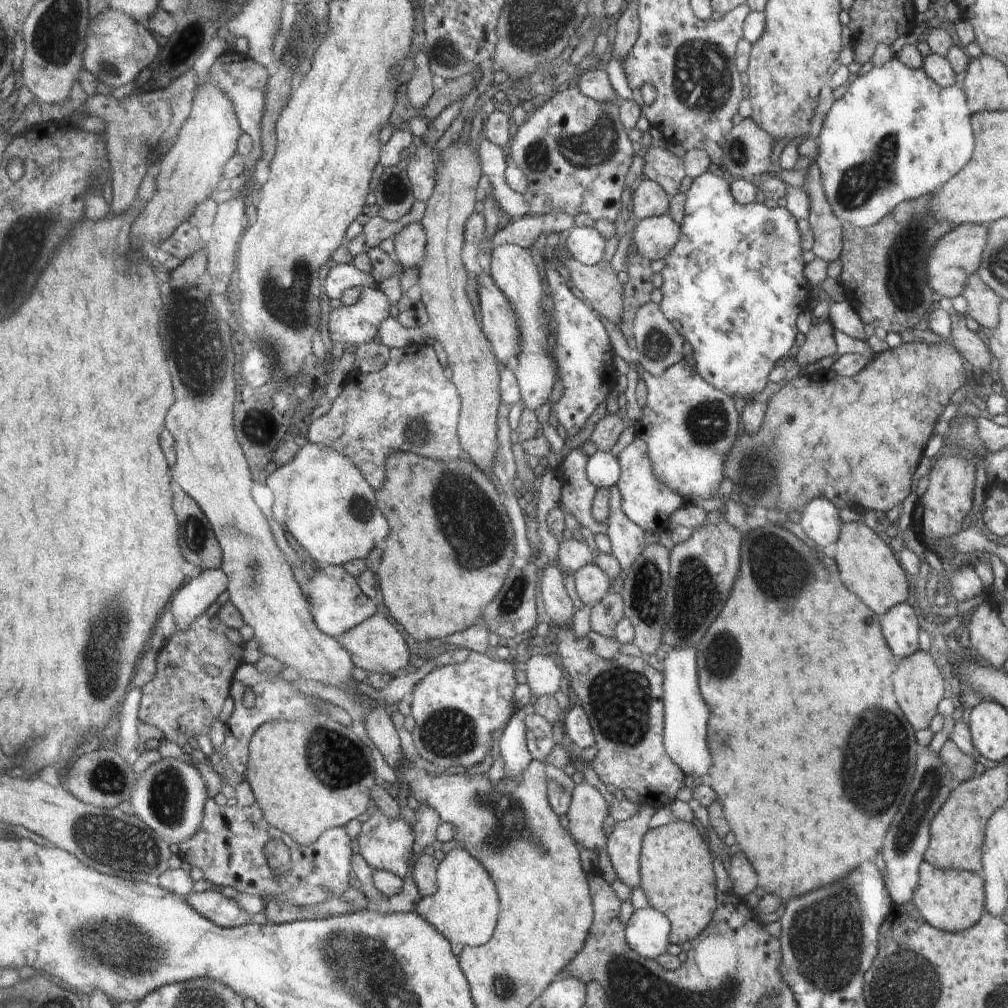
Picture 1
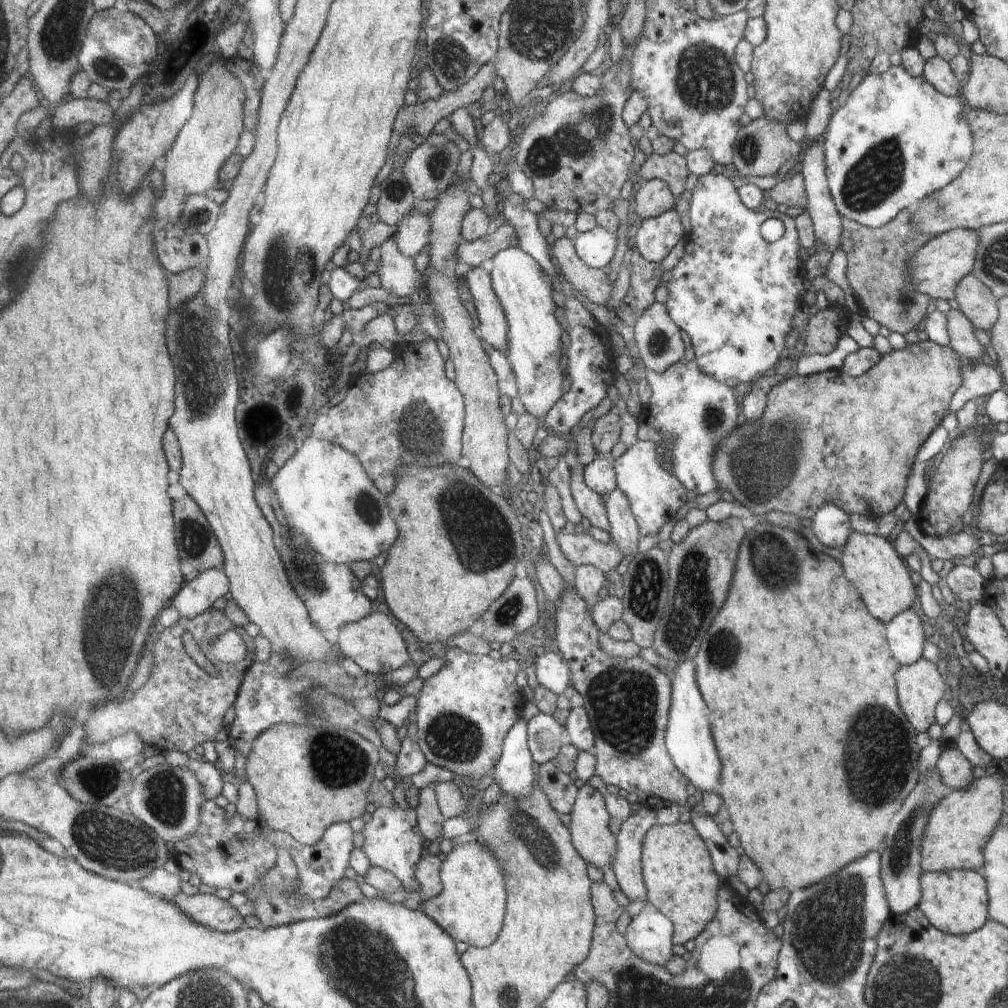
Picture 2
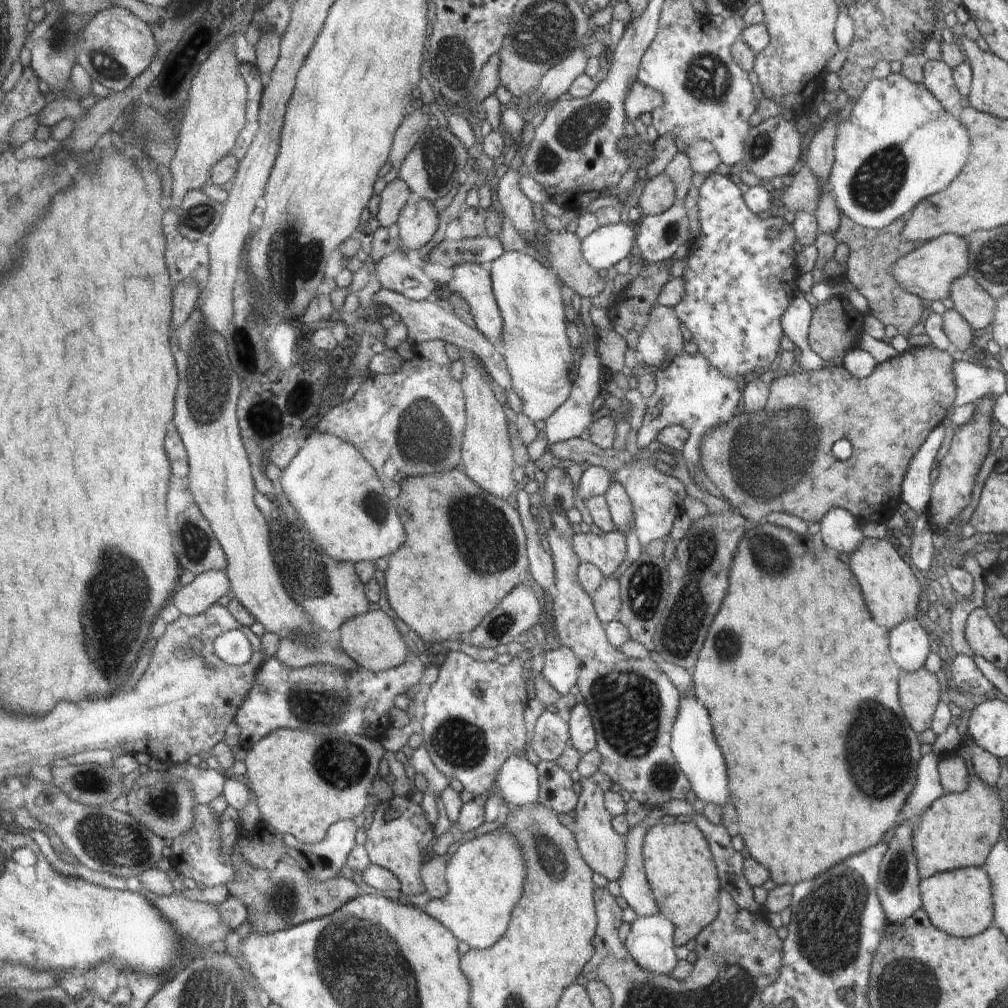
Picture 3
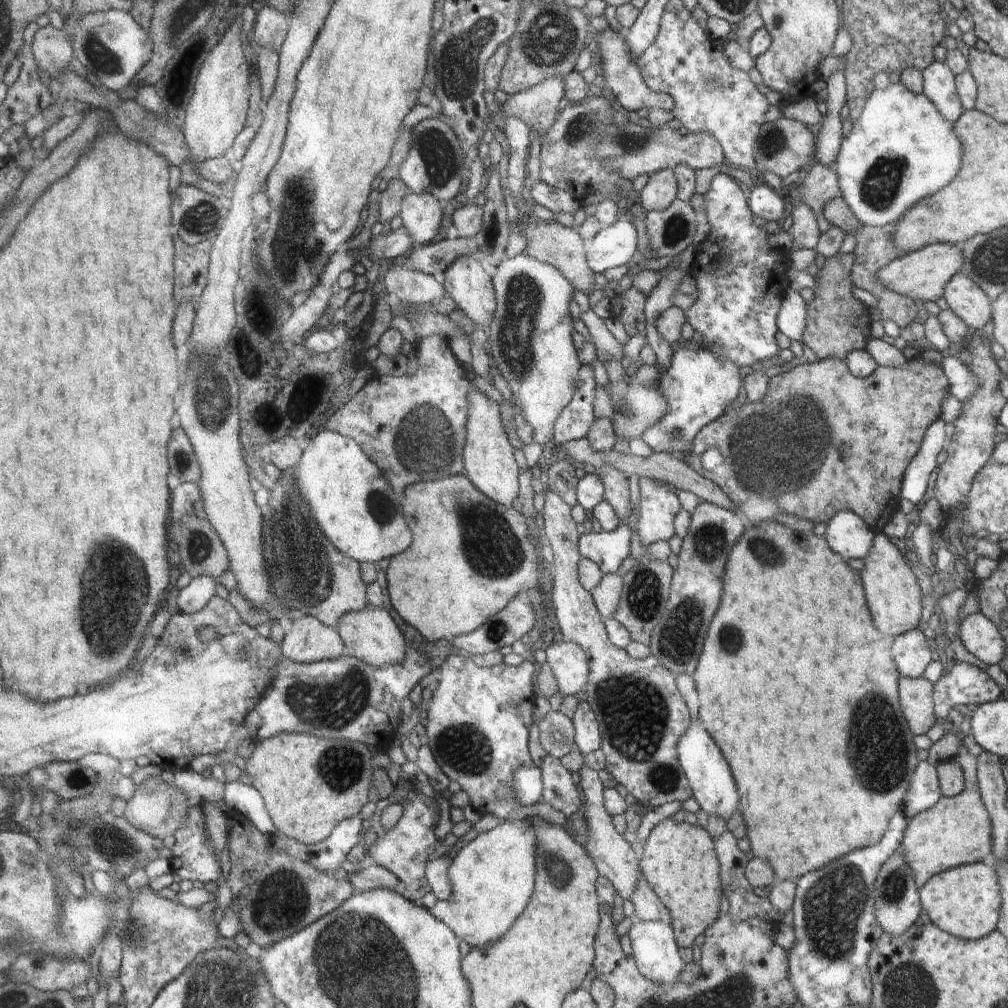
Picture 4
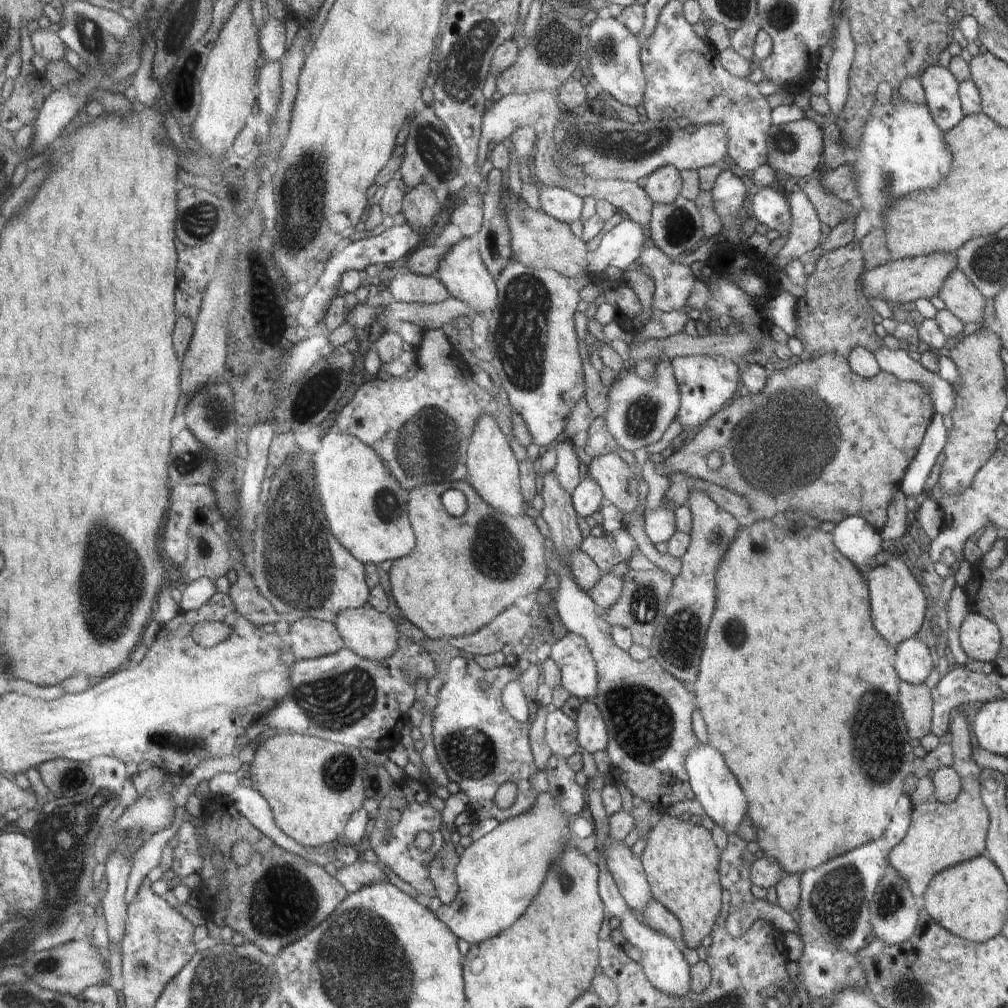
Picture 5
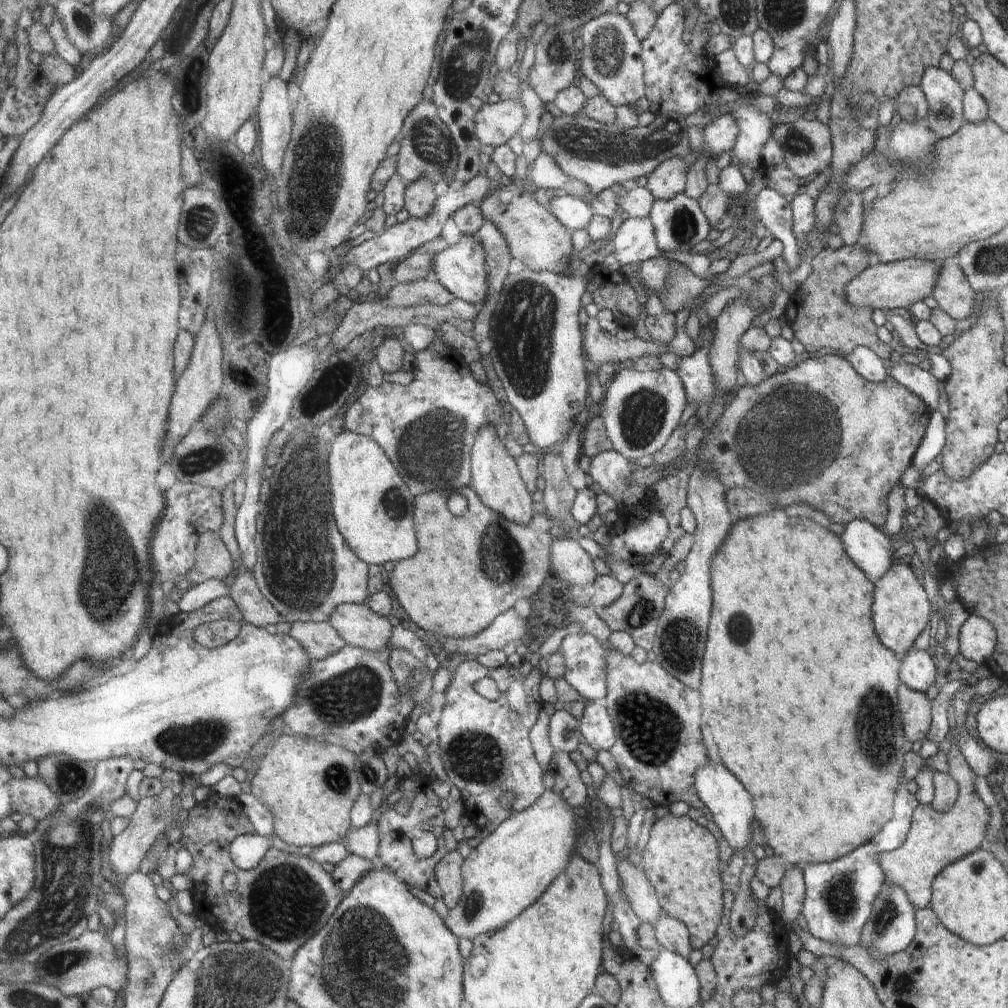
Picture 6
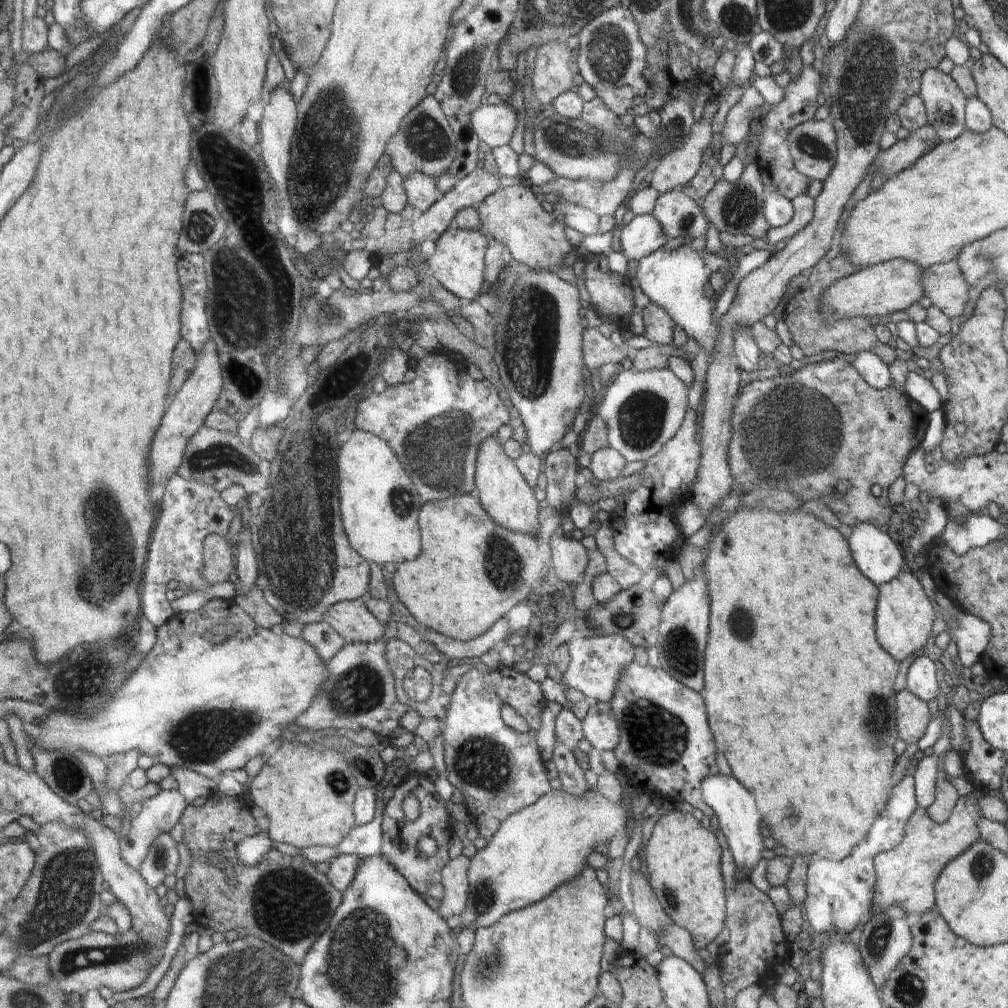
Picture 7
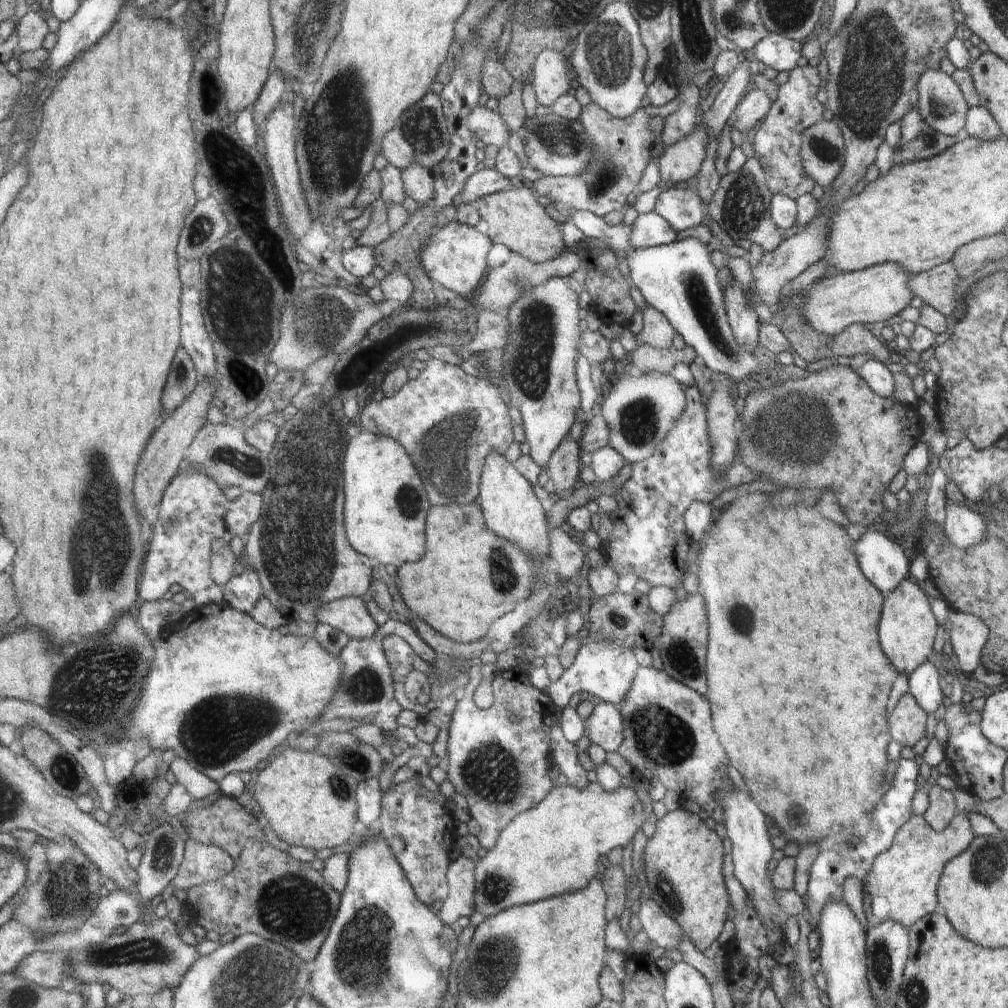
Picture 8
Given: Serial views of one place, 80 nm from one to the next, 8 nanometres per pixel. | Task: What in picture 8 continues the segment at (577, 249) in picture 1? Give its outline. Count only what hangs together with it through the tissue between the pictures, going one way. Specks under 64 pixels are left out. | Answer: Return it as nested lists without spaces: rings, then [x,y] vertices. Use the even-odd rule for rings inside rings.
[[[655,211],[639,214],[630,230],[630,242],[635,250],[670,244],[678,238],[676,230]]]

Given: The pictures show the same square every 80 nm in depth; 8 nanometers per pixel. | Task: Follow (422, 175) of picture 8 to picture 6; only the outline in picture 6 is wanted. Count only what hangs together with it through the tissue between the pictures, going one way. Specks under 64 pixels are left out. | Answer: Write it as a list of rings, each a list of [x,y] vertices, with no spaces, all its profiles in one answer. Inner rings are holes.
[[[426,177],[414,179],[407,185],[404,195],[405,208],[411,217],[424,218],[432,212],[438,197],[432,181]]]

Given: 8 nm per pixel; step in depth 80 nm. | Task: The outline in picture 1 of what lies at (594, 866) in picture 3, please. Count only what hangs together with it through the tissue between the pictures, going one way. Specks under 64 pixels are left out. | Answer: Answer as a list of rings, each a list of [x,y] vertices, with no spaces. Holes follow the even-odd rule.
[[[586,783],[574,787],[567,817],[572,838],[580,843],[581,848],[599,851],[607,850],[608,835],[604,832],[605,818],[610,814],[610,807],[600,792]]]

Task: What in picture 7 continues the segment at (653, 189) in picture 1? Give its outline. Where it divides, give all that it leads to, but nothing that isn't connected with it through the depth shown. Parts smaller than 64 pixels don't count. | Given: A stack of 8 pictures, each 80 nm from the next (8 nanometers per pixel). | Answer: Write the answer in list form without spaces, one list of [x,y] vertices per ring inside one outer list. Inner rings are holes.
[[[716,96],[710,97],[704,106],[702,117],[691,126],[690,136],[684,141],[684,144],[680,145],[672,152],[665,154],[658,160],[656,169],[652,174],[650,187],[655,188],[660,195],[671,191],[672,189],[681,189],[682,186],[688,184],[698,172],[703,161],[707,159],[713,134],[710,123],[712,122],[712,118],[714,118],[714,114],[716,114],[718,110],[719,101],[720,100],[718,100]]]

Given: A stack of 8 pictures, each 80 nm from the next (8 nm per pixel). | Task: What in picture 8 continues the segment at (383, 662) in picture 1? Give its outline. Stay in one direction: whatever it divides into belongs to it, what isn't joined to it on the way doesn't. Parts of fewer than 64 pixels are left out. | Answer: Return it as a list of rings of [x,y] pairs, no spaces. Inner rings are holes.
[[[342,598],[328,602],[317,613],[319,623],[340,630],[349,639],[372,638],[379,632],[379,624],[367,610],[366,599]]]

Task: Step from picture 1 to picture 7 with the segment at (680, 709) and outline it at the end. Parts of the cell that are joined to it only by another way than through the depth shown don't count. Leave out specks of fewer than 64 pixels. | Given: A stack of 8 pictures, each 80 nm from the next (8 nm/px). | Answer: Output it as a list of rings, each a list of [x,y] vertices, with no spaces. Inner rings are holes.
[[[708,776],[702,782],[702,794],[704,802],[708,807],[712,808],[715,818],[720,822],[720,830],[728,840],[728,846],[732,852],[734,863],[738,871],[747,871],[748,878],[758,860],[764,852],[764,842],[762,842],[762,818],[758,814],[754,796],[734,778],[730,776]]]

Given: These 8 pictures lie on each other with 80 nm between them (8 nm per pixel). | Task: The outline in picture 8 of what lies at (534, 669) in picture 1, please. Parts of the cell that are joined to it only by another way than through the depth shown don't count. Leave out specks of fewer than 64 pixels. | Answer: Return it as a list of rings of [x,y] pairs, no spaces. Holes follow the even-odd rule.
[[[587,639],[578,648],[572,665],[564,669],[558,681],[550,683],[546,692],[553,704],[560,704],[560,708],[570,705],[571,699],[580,692],[587,692],[595,701],[603,701],[617,708],[630,693],[638,671],[639,664],[632,647],[612,640]]]

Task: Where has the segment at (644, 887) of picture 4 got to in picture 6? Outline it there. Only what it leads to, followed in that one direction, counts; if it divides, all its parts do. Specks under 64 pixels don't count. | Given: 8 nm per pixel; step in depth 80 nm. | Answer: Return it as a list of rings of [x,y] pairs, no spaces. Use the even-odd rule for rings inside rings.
[[[665,914],[652,925],[660,946],[682,955],[687,960],[690,958],[693,948],[689,939],[689,930],[684,923]]]

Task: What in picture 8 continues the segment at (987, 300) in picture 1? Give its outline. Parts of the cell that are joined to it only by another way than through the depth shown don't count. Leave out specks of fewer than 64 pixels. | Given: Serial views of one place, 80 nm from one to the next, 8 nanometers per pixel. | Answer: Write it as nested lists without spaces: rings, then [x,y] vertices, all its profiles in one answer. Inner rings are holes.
[[[951,261],[936,266],[935,269],[911,277],[911,288],[915,297],[922,298],[925,305],[938,310],[940,314],[952,316],[954,310],[954,288],[959,274]]]

